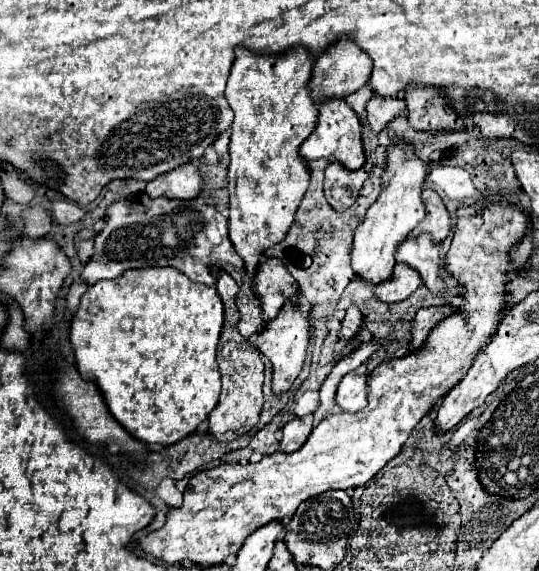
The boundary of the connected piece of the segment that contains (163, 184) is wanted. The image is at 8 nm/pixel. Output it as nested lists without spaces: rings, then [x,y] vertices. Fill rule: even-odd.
[[[186,163],[168,171],[166,175],[158,175],[154,181],[146,185],[148,195],[166,195],[174,199],[194,199],[202,191],[202,173],[200,167]]]

